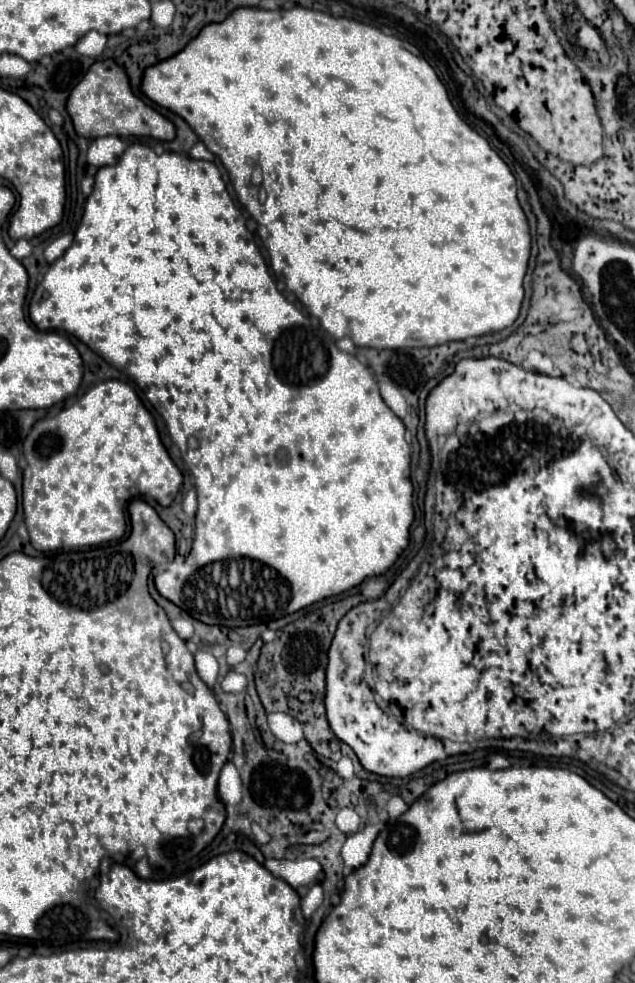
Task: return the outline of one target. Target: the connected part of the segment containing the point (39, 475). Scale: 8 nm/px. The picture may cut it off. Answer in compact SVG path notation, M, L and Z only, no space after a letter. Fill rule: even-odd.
M115 379L95 384L95 387L91 387L81 399L77 399L71 407L63 409L55 417L39 419L33 425L27 439L23 441L23 455L25 455L25 461L27 461L27 465L23 469L23 515L25 515L25 525L27 525L27 531L29 531L29 537L31 537L31 545L37 551L55 551L55 549L63 549L63 547L86 549L109 542L113 537L123 537L123 533L127 529L123 511L125 511L125 505L131 499L135 499L139 495L147 495L147 497L153 497L159 505L167 507L173 501L173 497L179 493L179 487L183 483L181 471L175 467L175 463L171 461L171 457L167 455L167 451L165 451L165 447L159 439L159 433L157 433L157 427L155 427L155 421L153 421L151 413L143 407L141 399L130 384L115 381Z

